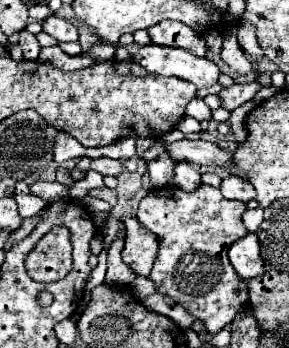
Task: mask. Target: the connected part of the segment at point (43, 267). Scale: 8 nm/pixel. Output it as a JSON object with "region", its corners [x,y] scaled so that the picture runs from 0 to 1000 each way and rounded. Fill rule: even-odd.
{"region":[[[180,652],[90,739],[90,779],[138,813],[208,807],[249,773],[249,698],[235,652]]]}

